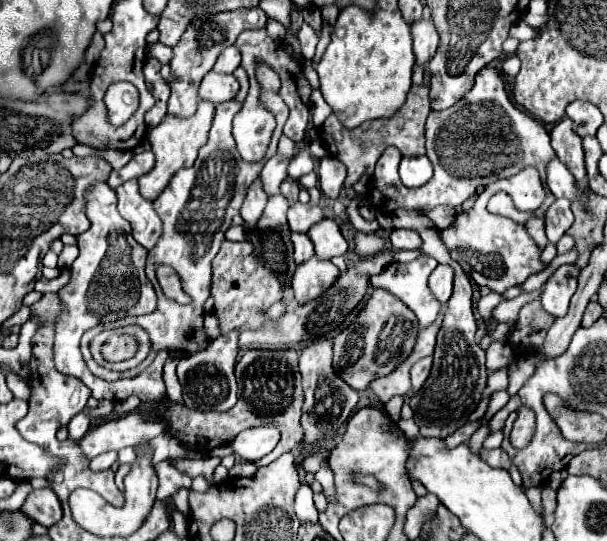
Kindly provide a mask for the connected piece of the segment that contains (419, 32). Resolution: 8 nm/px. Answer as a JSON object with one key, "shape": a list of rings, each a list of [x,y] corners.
{"shape":[[[421,19],[411,25],[411,37],[413,37],[413,53],[415,63],[425,65],[433,59],[439,43],[439,35],[429,19]]]}

